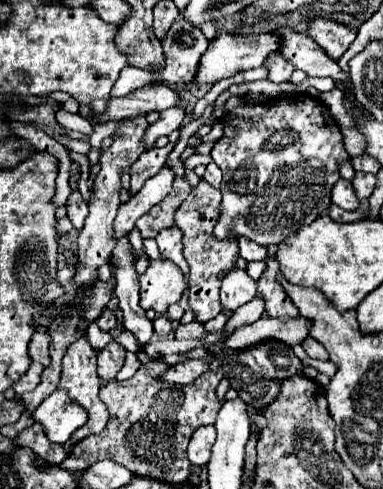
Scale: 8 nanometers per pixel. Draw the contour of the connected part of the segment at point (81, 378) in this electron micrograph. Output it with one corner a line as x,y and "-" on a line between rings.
84,332
74,344
68,346
64,354
64,362
62,362
62,376
60,376
60,388
66,388
70,392
70,398
88,410
88,422
80,430
76,430
76,434
72,434
70,442
80,442
82,438
90,434
100,434
106,428
108,410
98,398
100,386
102,386
102,380
98,376
98,350
92,348
92,344
88,342
88,334

